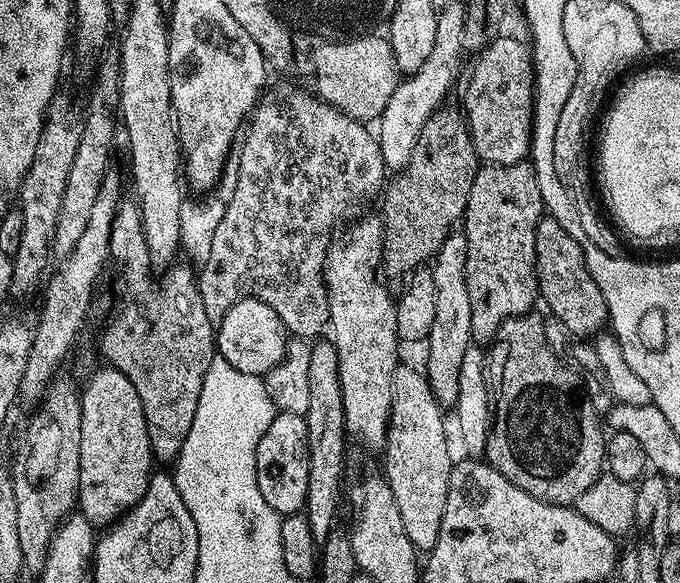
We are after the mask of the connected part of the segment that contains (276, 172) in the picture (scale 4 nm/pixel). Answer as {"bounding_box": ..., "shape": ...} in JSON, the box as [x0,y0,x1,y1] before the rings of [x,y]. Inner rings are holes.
{"bounding_box":[198,84,386,342],"shape":[[[280,84],[277,88],[269,87],[261,95],[260,103],[256,105],[250,116],[250,123],[247,125],[248,137],[243,140],[238,148],[240,165],[238,166],[238,184],[235,187],[234,196],[225,203],[225,213],[218,230],[214,231],[214,242],[211,243],[210,256],[204,261],[198,272],[198,283],[202,294],[202,306],[206,306],[206,318],[214,326],[219,326],[226,310],[234,306],[239,300],[261,300],[282,318],[284,328],[293,337],[303,341],[312,342],[317,339],[320,331],[328,328],[328,295],[324,289],[324,263],[328,257],[328,248],[332,245],[334,233],[337,231],[336,223],[339,220],[347,221],[352,208],[359,206],[363,200],[368,200],[372,195],[379,193],[386,184],[386,169],[384,159],[380,153],[380,146],[375,135],[367,132],[365,125],[359,120],[350,118],[345,112],[339,112],[335,106],[321,100],[319,96],[311,91],[303,92],[292,84]]]}

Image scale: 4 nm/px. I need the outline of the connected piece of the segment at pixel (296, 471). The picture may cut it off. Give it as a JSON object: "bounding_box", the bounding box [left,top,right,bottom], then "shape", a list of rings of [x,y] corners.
{"bounding_box":[256,411,308,514],"shape":[[[277,411],[274,422],[270,422],[266,434],[262,434],[258,442],[256,473],[262,498],[266,498],[266,502],[270,502],[276,512],[296,514],[303,509],[308,482],[308,443],[303,415]]]}

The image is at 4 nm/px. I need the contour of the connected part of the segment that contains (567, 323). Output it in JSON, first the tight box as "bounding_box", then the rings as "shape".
{"bounding_box":[534,214,608,337],"shape":[[[547,214],[540,217],[538,230],[534,234],[534,250],[536,251],[536,283],[538,296],[553,312],[551,314],[564,327],[565,333],[576,336],[595,337],[600,327],[608,324],[608,307],[606,298],[602,298],[602,290],[598,290],[598,282],[588,269],[584,257],[584,248],[566,230],[562,230],[559,222]]]}

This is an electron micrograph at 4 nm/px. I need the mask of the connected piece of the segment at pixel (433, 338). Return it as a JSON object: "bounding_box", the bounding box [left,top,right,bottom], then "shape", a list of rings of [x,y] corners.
{"bounding_box":[426,230,473,406],"shape":[[[453,230],[442,242],[431,261],[434,290],[436,292],[436,312],[434,326],[426,341],[428,347],[428,385],[434,398],[441,406],[455,405],[458,398],[458,374],[462,370],[462,358],[468,345],[473,343],[470,326],[470,293],[466,291],[466,234],[462,230]]]}

